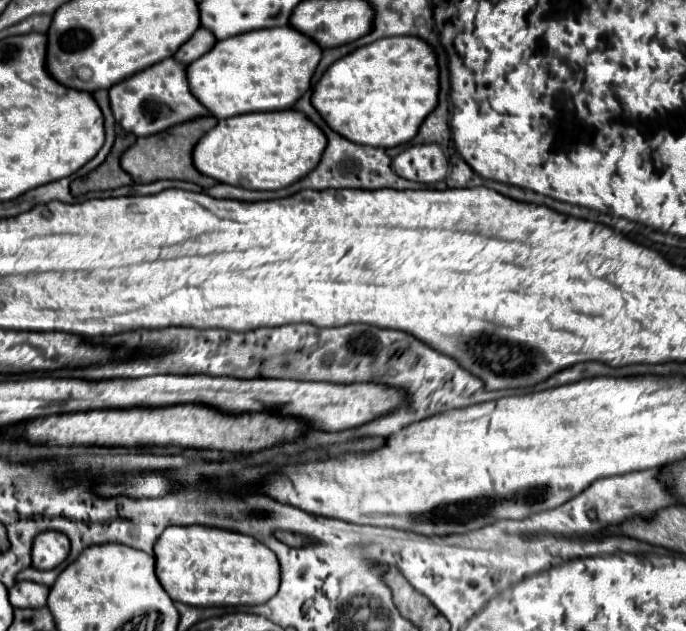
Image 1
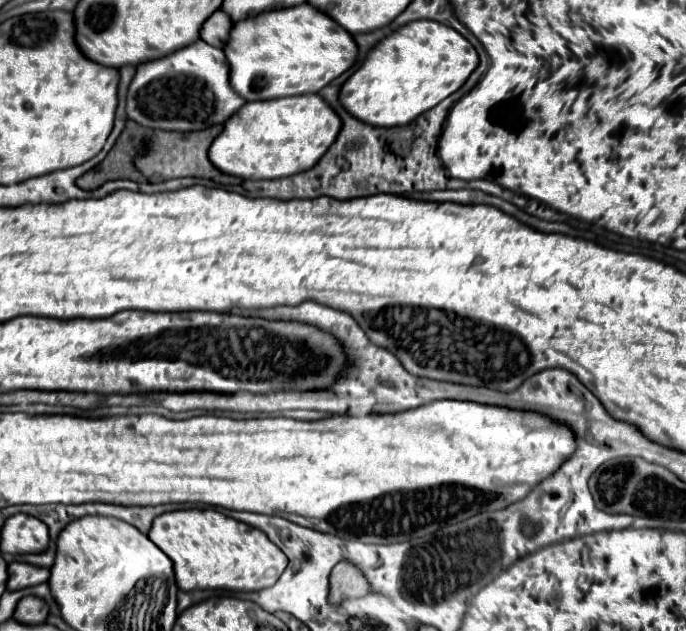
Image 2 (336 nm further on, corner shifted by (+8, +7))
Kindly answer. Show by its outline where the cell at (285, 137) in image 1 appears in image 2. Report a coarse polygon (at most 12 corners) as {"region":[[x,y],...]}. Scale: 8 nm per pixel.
{"region":[[319,95],[245,103],[209,147],[241,179],[311,169],[341,119]]}

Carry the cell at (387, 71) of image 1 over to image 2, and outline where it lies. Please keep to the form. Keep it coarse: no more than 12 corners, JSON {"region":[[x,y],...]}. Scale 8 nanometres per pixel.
{"region":[[407,23],[369,49],[339,101],[407,125],[455,93],[477,51]]}

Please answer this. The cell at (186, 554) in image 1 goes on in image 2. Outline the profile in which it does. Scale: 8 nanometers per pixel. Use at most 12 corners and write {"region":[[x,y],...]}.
{"region":[[215,509],[153,521],[177,587],[259,591],[285,553]]}

